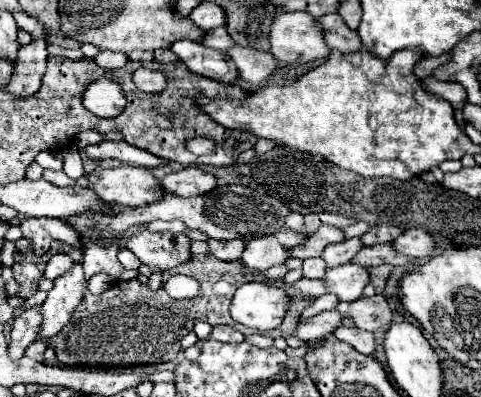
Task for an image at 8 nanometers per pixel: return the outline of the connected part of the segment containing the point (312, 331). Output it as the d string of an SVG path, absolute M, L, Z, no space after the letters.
M332 310L332 312L316 314L306 322L300 322L294 334L304 342L316 342L326 338L340 326L342 326L342 314L338 310Z

